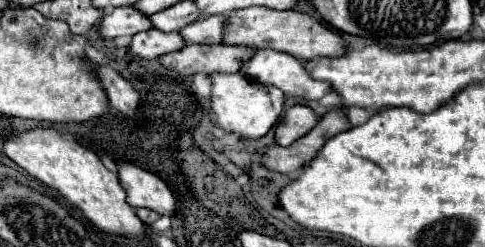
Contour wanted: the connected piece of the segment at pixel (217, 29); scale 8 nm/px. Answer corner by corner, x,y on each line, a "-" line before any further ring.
225,16
199,18
181,28
179,34
187,44
219,44
223,36
223,20

